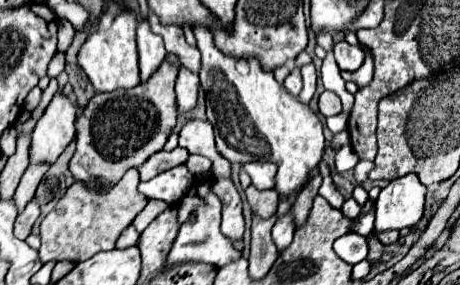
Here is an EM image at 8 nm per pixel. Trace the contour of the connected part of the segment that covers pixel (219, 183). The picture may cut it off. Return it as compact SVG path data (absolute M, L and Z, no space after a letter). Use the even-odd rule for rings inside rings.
M214 178L214 190L222 198L222 232L230 240L242 240L244 236L244 216L242 216L242 198L226 178Z

